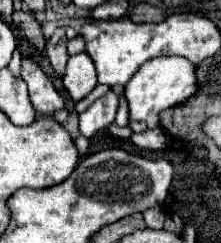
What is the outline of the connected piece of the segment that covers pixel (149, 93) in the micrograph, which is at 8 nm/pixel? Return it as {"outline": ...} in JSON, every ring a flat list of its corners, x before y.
{"outline":[[156,57,146,61,138,73,126,83,124,97,128,99,128,121,144,121,148,129,160,125,160,113,176,103,182,103,196,91,196,65,184,57]]}

